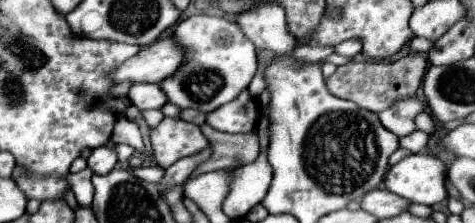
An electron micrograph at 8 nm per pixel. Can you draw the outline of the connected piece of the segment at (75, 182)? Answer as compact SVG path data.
M85 168L77 174L67 174L67 182L79 202L79 206L89 206L93 200L93 184L91 184L91 168Z

